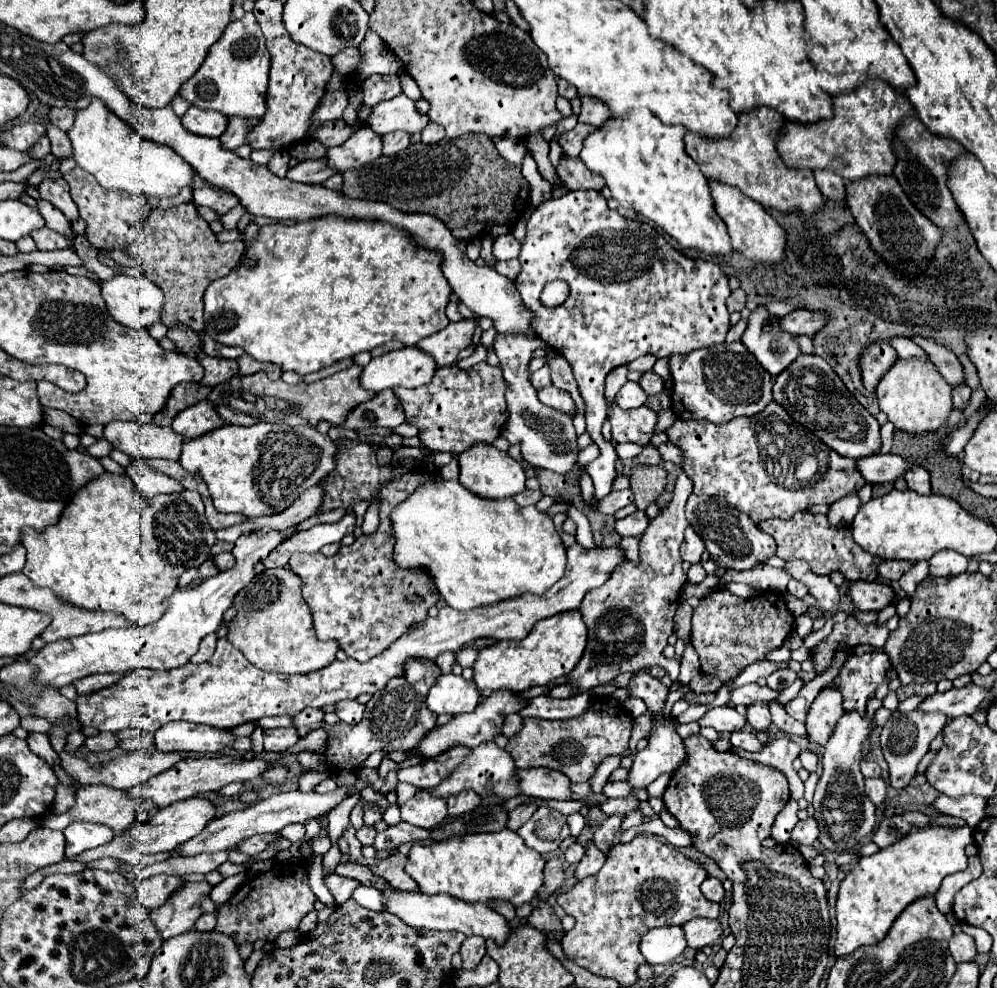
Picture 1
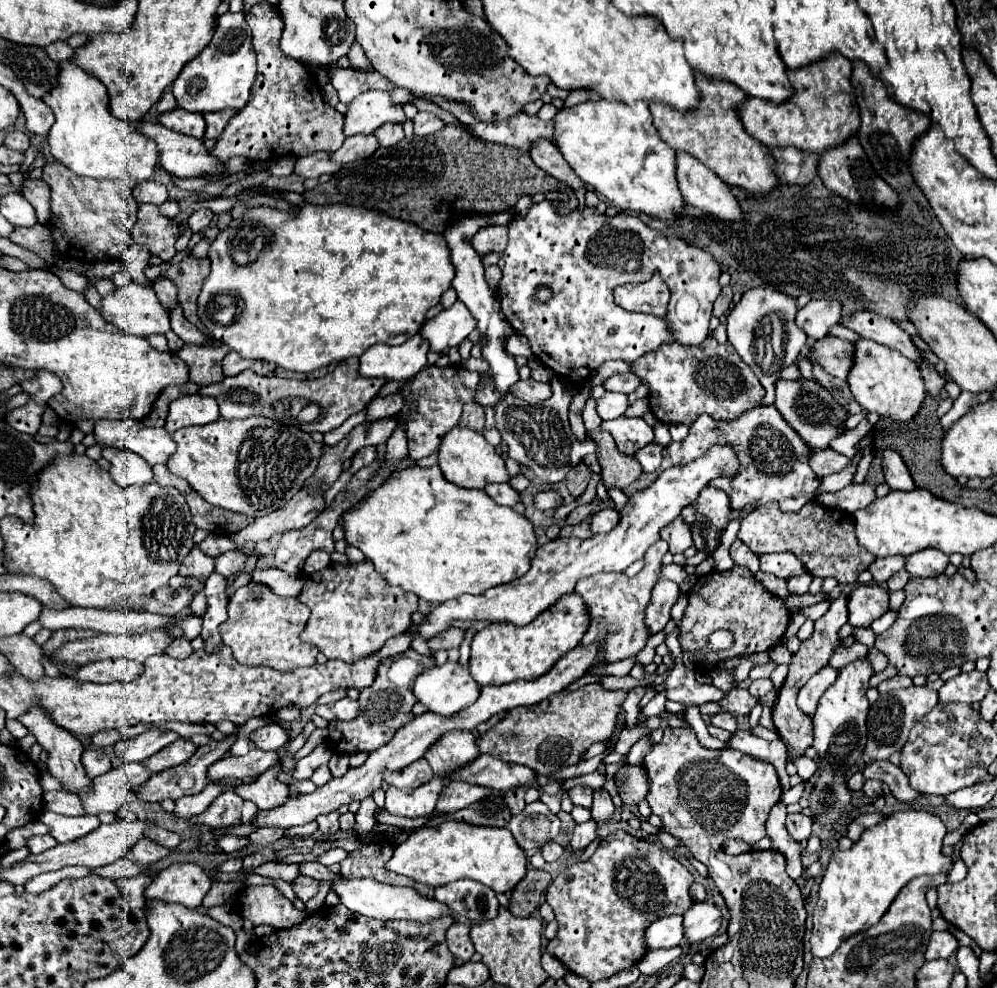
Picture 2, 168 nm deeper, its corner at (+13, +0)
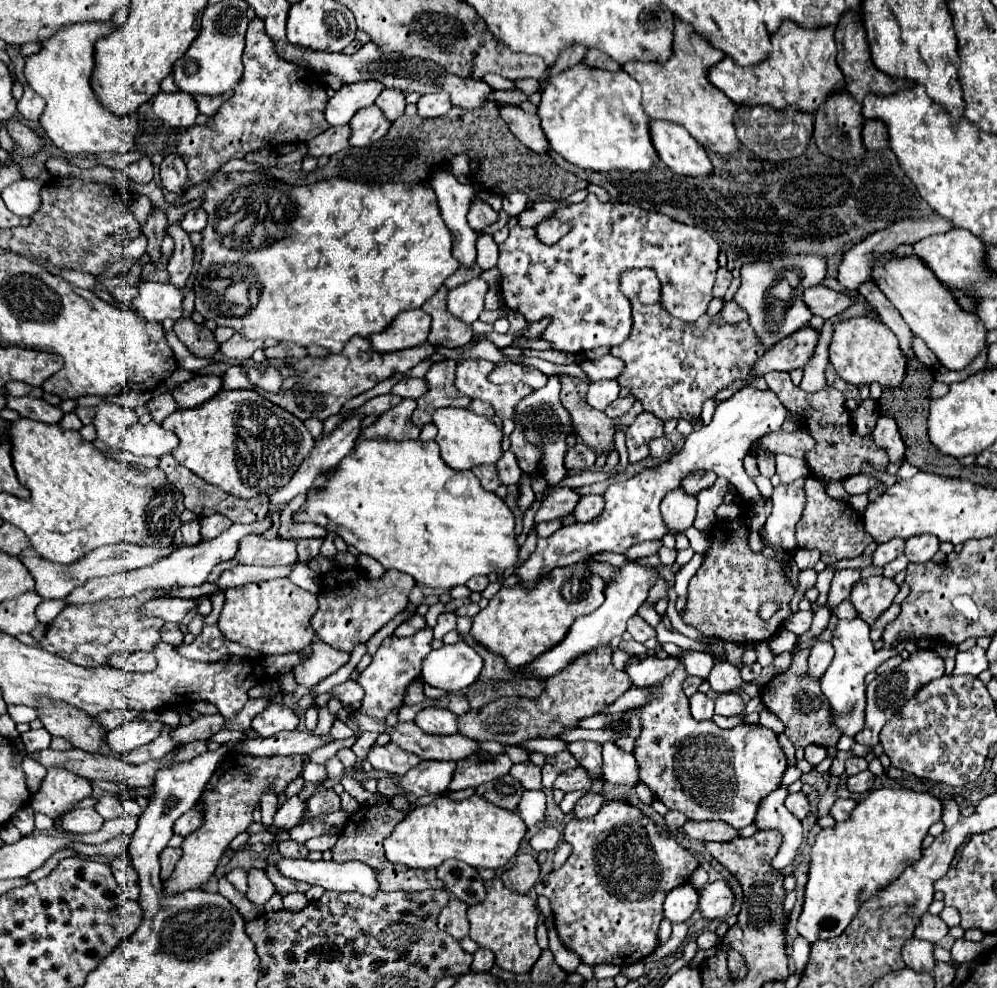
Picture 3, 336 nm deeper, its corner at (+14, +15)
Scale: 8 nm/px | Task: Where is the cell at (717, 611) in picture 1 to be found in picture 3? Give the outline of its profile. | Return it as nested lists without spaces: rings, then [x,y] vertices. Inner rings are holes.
[[[748,508],[742,510],[744,512],[738,516],[738,520],[732,520],[730,524],[716,522],[712,526],[712,546],[704,554],[702,566],[688,584],[688,602],[681,613],[684,622],[698,628],[704,636],[714,636],[718,640],[740,646],[772,638],[774,632],[792,614],[788,602],[794,596],[794,588],[788,582],[782,564],[774,558],[766,558],[762,552],[748,548]],[[770,598],[780,604],[780,610],[768,622],[764,622],[758,616],[758,608]]]

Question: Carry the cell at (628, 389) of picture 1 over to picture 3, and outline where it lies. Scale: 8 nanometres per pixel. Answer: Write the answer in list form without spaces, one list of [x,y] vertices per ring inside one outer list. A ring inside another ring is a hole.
[[[600,380],[590,384],[586,400],[592,408],[604,410],[608,404],[612,404],[618,398],[618,392],[620,392],[620,386],[616,380]]]

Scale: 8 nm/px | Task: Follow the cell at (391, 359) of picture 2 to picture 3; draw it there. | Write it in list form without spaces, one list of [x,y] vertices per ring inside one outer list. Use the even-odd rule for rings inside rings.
[[[404,310],[394,318],[390,328],[376,332],[370,336],[374,350],[378,352],[394,352],[404,348],[414,348],[426,342],[430,332],[432,318],[424,310]]]

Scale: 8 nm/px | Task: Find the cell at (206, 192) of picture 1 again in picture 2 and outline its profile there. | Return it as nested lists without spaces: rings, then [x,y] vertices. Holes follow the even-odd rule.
[[[201,207],[201,209],[193,211],[193,215],[189,217],[189,227],[193,231],[203,231],[211,223],[211,219],[213,219],[213,211],[207,207]]]

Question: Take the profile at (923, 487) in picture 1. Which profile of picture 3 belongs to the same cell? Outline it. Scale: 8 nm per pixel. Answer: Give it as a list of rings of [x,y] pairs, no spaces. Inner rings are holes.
[[[880,416],[878,418],[876,428],[872,432],[872,438],[880,448],[884,448],[888,452],[892,464],[898,462],[900,458],[904,458],[904,444],[902,444],[900,432],[898,432],[896,422],[890,416]]]

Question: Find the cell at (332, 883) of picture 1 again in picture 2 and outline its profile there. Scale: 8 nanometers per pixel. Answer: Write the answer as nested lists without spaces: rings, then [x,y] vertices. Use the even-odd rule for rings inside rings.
[[[301,875],[299,879],[293,881],[293,889],[295,889],[297,897],[299,897],[303,903],[307,903],[311,897],[317,895],[317,891],[319,891],[319,881]]]

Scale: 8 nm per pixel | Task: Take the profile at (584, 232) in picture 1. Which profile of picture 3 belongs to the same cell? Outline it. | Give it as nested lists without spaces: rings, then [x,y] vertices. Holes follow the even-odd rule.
[[[588,194],[580,204],[570,204],[556,210],[552,216],[570,220],[572,232],[568,232],[558,244],[546,246],[536,238],[534,228],[514,226],[506,242],[498,246],[498,268],[502,272],[502,296],[506,306],[524,314],[528,322],[540,322],[542,318],[548,318],[542,338],[552,342],[556,350],[578,354],[598,346],[618,346],[622,340],[626,340],[632,328],[632,316],[630,300],[620,292],[620,274],[632,270],[632,266],[656,270],[661,284],[663,308],[684,322],[696,322],[714,298],[712,284],[718,270],[720,248],[706,230],[676,222],[670,216],[662,216],[658,212],[646,212],[634,204],[602,204],[594,194]]]

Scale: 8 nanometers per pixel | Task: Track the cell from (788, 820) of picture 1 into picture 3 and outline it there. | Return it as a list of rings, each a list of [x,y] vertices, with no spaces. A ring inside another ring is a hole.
[[[784,786],[770,792],[760,802],[760,808],[758,808],[756,820],[754,820],[758,830],[780,830],[784,834],[780,852],[772,860],[774,870],[782,870],[782,868],[790,866],[794,862],[794,856],[796,856],[800,844],[802,844],[802,824],[796,816],[792,816],[786,810],[786,806],[784,806],[786,796],[788,796],[788,790]]]

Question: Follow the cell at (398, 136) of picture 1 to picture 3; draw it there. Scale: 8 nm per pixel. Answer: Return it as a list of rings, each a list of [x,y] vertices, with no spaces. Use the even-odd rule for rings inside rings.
[[[384,88],[380,92],[380,96],[376,98],[376,106],[382,108],[384,116],[394,122],[398,116],[404,114],[404,108],[406,108],[406,94],[400,92],[398,88]]]

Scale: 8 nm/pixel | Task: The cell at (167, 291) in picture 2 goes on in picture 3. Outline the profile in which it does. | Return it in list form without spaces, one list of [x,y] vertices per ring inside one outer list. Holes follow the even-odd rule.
[[[152,208],[150,216],[142,224],[142,234],[148,238],[148,254],[152,256],[152,262],[158,262],[160,258],[160,244],[166,236],[166,214],[160,208]]]

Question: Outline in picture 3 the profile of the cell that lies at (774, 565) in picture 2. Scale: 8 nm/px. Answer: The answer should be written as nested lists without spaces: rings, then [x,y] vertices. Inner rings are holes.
[[[798,478],[790,484],[778,484],[770,496],[772,514],[766,520],[766,538],[782,550],[796,550],[798,546],[794,528],[806,504],[804,480],[806,478]]]

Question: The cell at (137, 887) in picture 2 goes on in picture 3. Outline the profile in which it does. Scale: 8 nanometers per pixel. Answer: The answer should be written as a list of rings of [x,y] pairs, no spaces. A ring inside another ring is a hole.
[[[114,858],[112,860],[112,872],[116,876],[118,886],[126,892],[128,900],[138,900],[140,896],[140,886],[138,886],[138,874],[134,872],[134,866],[130,864],[130,860],[122,860],[122,858]]]

